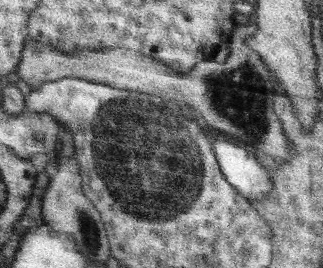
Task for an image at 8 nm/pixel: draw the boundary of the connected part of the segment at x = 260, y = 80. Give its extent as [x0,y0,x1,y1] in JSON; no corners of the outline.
[16,21,298,161]

